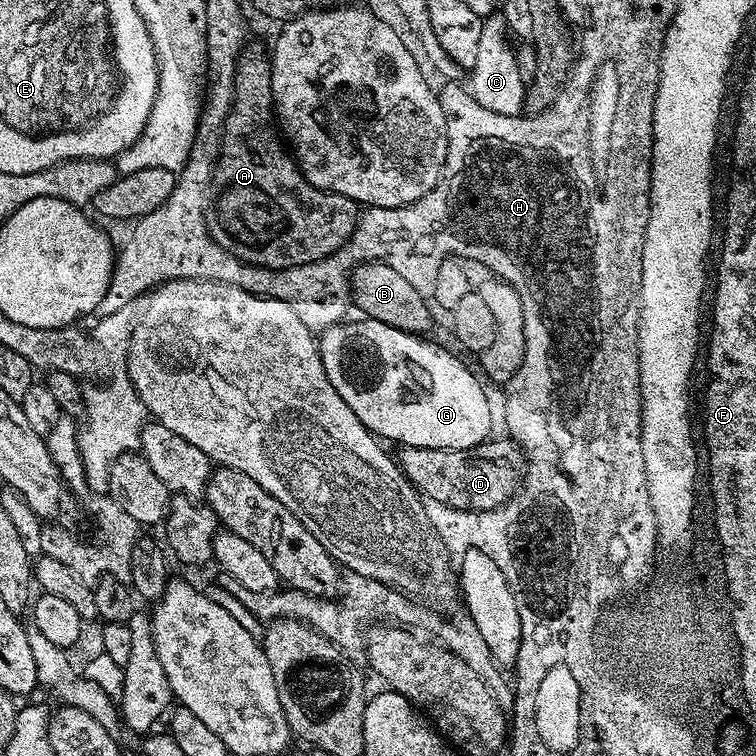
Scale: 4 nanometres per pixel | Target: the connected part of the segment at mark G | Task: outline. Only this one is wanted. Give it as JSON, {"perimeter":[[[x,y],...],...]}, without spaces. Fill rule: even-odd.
{"perimeter":[[[360,318],[357,324],[348,323],[335,324],[319,333],[320,357],[322,358],[322,366],[326,370],[326,378],[330,378],[330,386],[334,386],[334,390],[338,390],[338,394],[342,394],[342,402],[346,402],[346,406],[350,406],[350,410],[356,412],[361,422],[367,426],[373,436],[384,442],[397,440],[397,445],[406,448],[449,448],[450,450],[462,450],[463,452],[470,448],[476,448],[489,439],[491,432],[488,431],[492,428],[492,404],[488,401],[488,396],[484,393],[479,378],[450,349],[443,348],[442,345],[435,344],[432,340],[424,340],[428,338],[423,335],[403,332],[394,326],[386,326],[386,322]]]}

